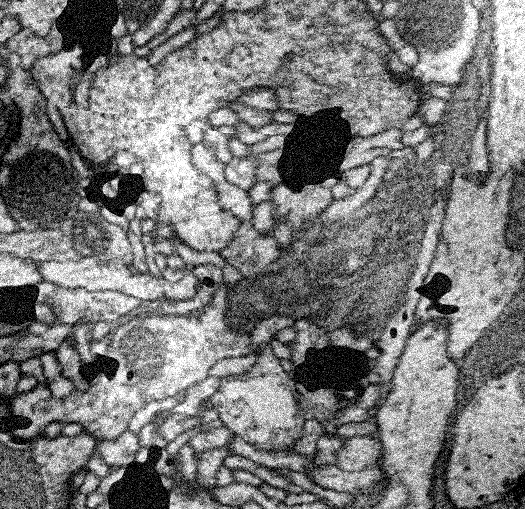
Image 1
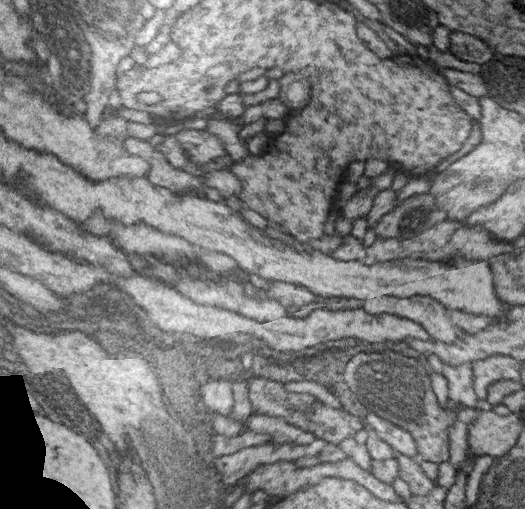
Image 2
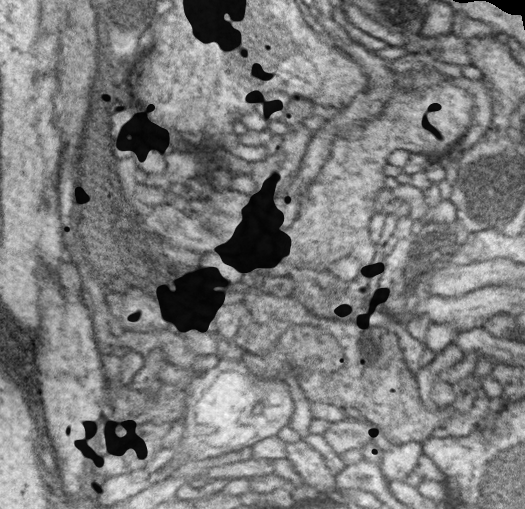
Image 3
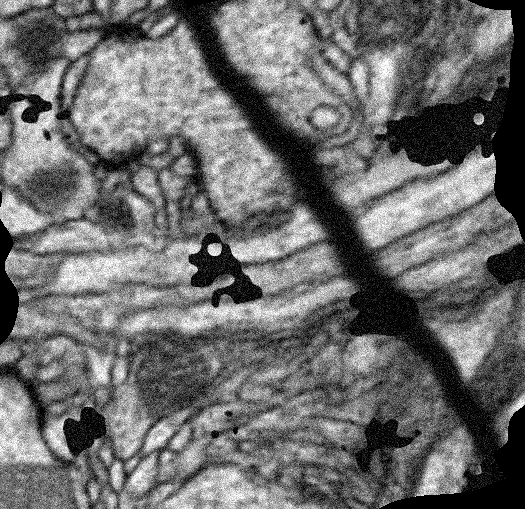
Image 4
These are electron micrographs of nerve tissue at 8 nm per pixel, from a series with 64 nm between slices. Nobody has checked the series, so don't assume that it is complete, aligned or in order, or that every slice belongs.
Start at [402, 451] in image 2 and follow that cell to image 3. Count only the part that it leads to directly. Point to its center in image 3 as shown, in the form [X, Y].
[400, 463]

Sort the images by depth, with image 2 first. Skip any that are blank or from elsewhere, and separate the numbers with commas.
2, 4, 1, 3

